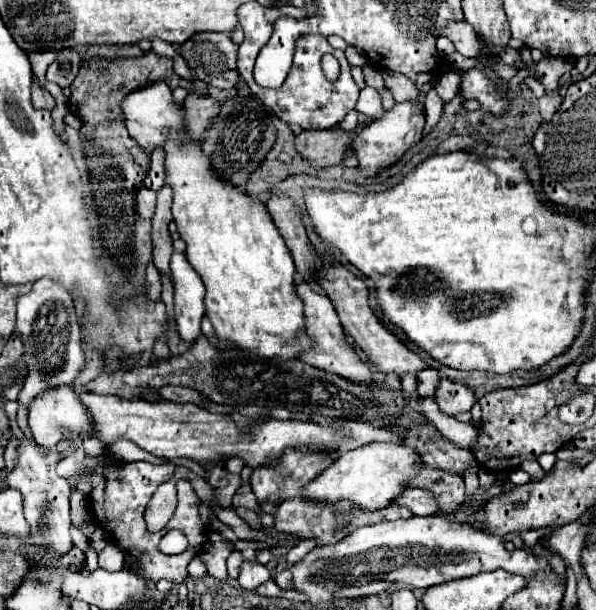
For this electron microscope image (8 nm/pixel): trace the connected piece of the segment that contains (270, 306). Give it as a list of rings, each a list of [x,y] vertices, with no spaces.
[[[156,82],[144,90],[138,90],[124,98],[122,112],[130,136],[136,138],[148,154],[154,146],[164,146],[166,150],[166,182],[174,190],[172,216],[178,226],[180,238],[186,242],[186,258],[206,286],[204,306],[216,336],[220,340],[236,344],[242,350],[256,352],[264,358],[278,358],[284,362],[298,360],[298,354],[302,350],[314,348],[314,340],[304,328],[304,304],[296,294],[296,268],[292,256],[266,206],[262,206],[258,200],[252,200],[240,188],[228,188],[228,184],[220,184],[220,180],[212,180],[212,176],[208,176],[208,160],[200,156],[200,142],[192,144],[182,136],[182,106],[174,104],[170,88],[164,82]]]

